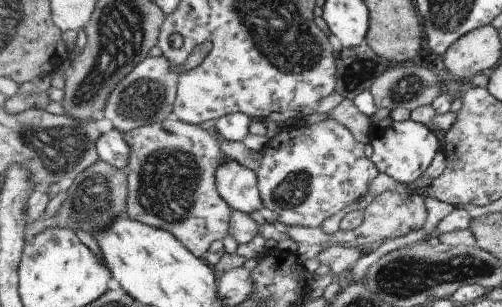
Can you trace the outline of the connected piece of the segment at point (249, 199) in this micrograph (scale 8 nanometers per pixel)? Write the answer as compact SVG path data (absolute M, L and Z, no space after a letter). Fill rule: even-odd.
M227 157L216 170L216 185L220 195L232 209L251 214L264 206L255 170Z

